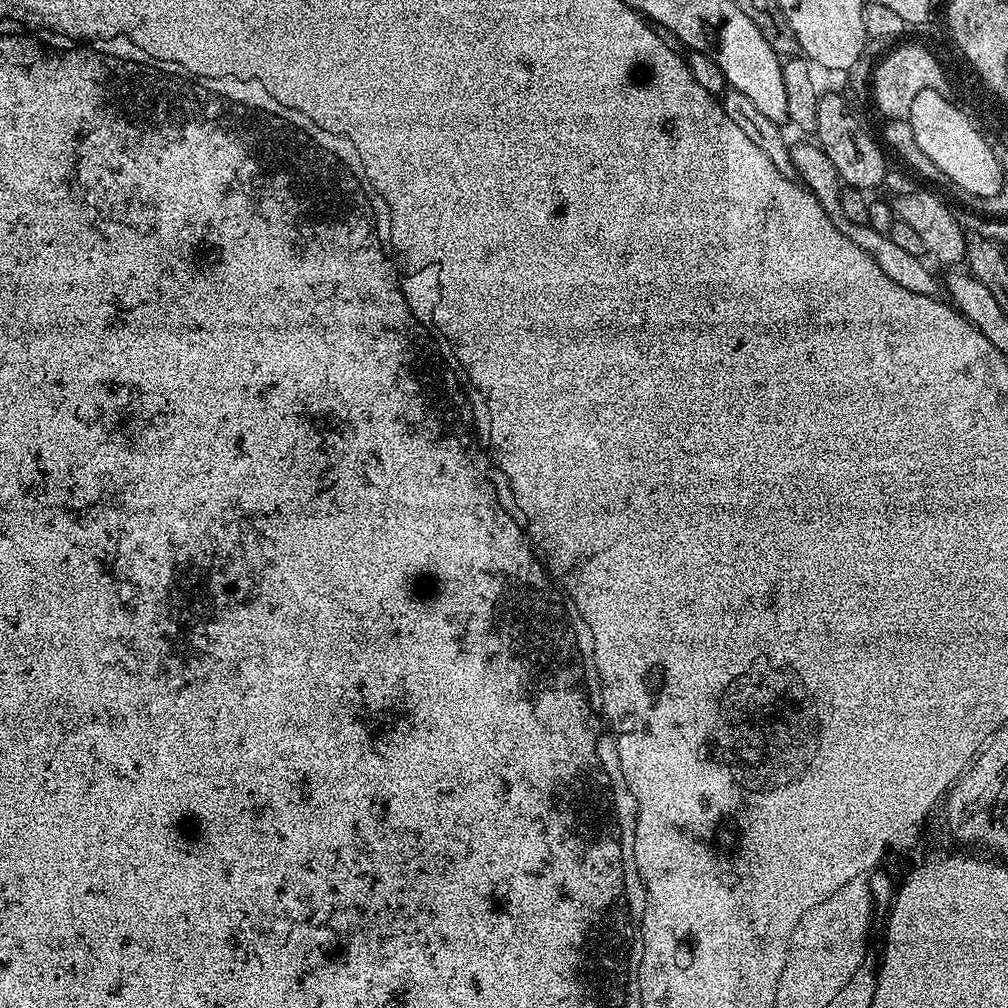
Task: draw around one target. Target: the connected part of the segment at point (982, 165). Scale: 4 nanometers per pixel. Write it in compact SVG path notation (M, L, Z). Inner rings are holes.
M922 90L922 94L918 94L918 98L914 98L914 106L910 106L910 114L907 122L912 128L914 134L914 142L918 142L918 150L922 150L922 154L926 154L926 158L930 158L930 162L934 162L934 166L942 174L946 174L949 185L961 188L964 192L969 192L972 198L982 197L990 198L994 194L998 194L998 190L1002 190L1002 182L1006 179L1006 174L1002 170L1002 166L998 160L994 158L994 153L980 142L980 137L970 134L970 125L968 120L964 120L962 112L963 107L952 105L953 101L949 97L938 94L934 90Z

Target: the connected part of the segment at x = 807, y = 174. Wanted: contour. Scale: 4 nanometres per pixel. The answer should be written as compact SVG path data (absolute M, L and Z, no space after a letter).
M793 143L791 145L792 161L796 167L797 177L803 181L808 191L816 197L816 201L822 206L822 210L826 210L830 222L834 222L834 226L838 226L838 230L842 230L842 234L846 234L846 238L850 238L850 242L854 242L854 246L866 250L866 254L870 254L870 258L874 258L874 262L878 262L879 268L881 268L882 274L886 274L886 278L898 282L898 286L906 286L906 290L911 290L914 294L936 296L939 293L938 290L941 291L941 281L936 281L935 274L923 264L925 261L921 257L899 248L889 238L888 234L878 233L868 224L850 222L850 218L846 218L846 214L842 210L842 194L840 193L842 181L838 170L834 170L834 162L830 162L830 158L826 158L826 154L820 149L819 143L811 143Z

